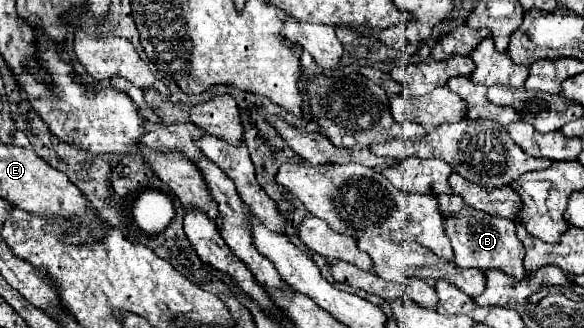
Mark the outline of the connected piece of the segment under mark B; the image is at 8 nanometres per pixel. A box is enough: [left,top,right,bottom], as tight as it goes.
[437,194,525,280]

